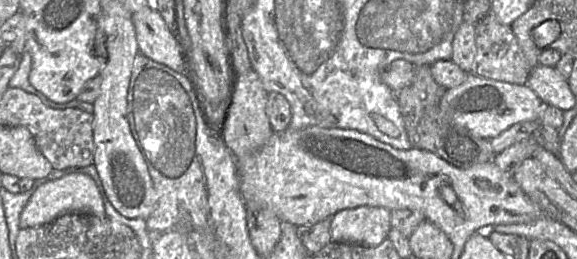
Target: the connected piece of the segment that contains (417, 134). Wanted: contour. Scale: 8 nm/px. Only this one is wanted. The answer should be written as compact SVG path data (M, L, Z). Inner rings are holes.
M421 65L414 67L412 83L397 92L397 100L411 146L430 151L461 169L492 160L495 153L489 139L472 134L455 124L441 111L440 101L446 90L434 80L430 65Z

